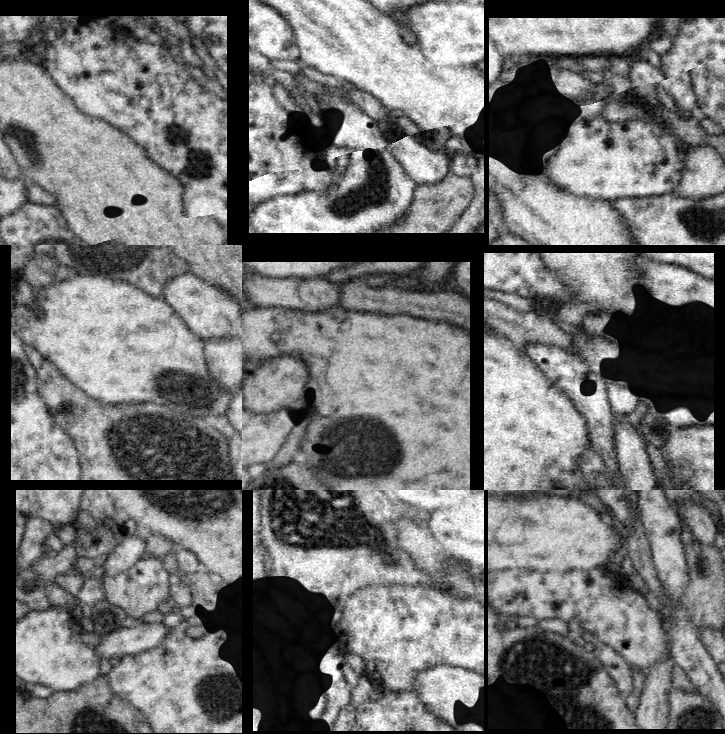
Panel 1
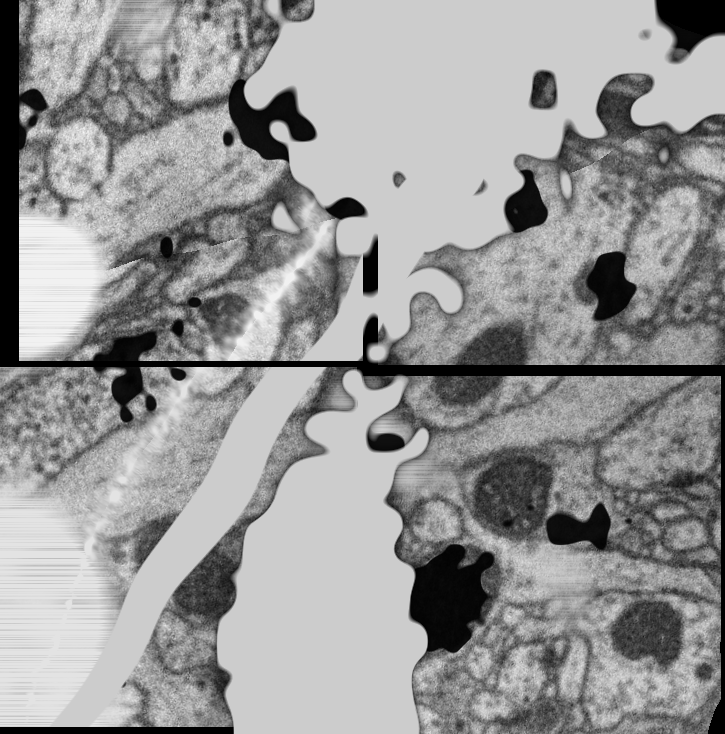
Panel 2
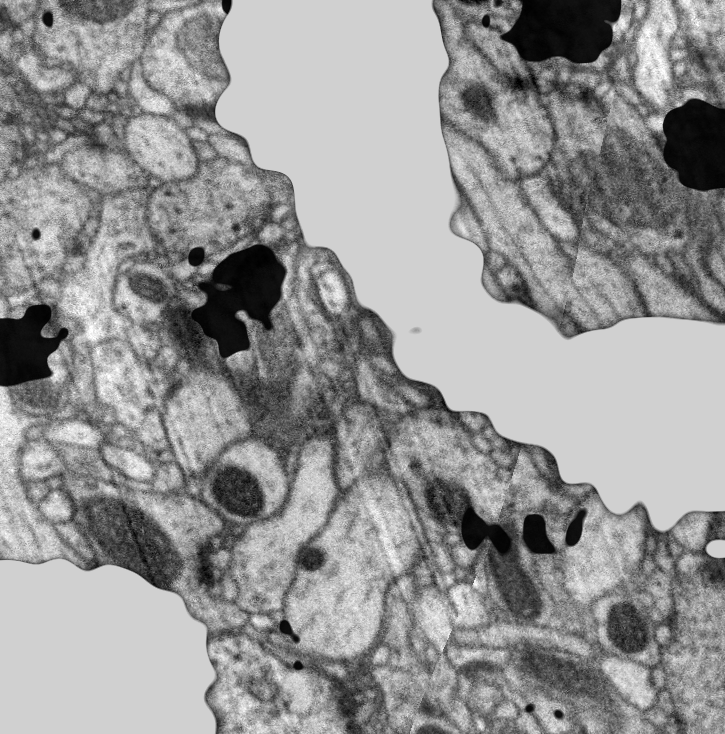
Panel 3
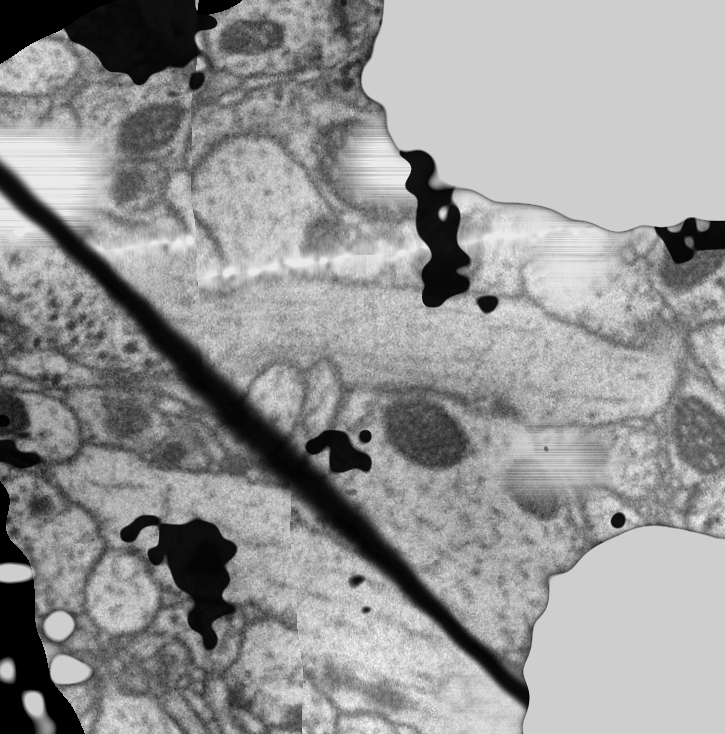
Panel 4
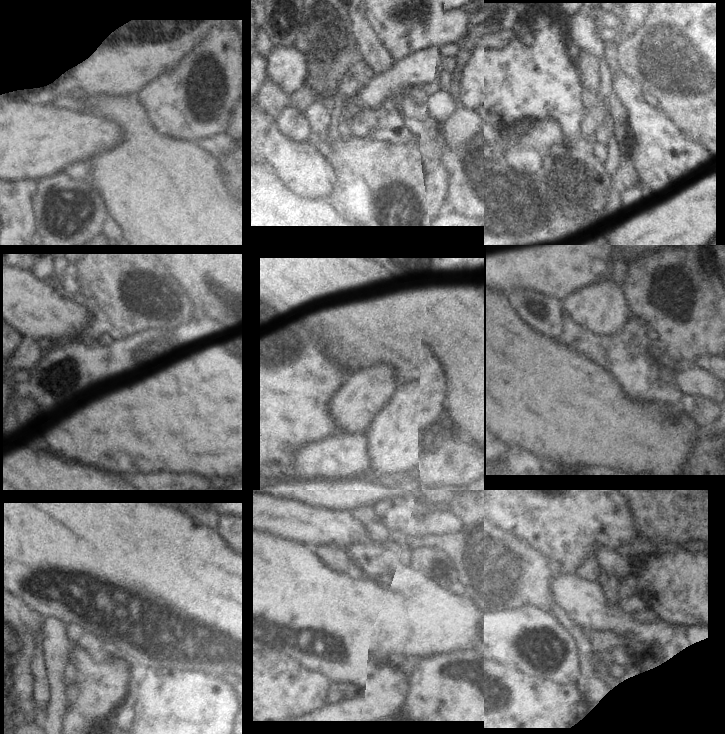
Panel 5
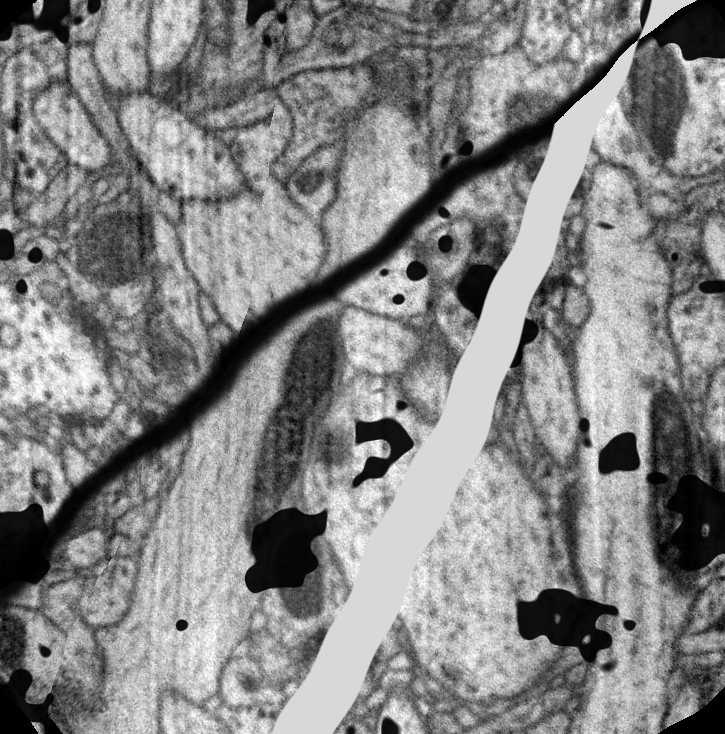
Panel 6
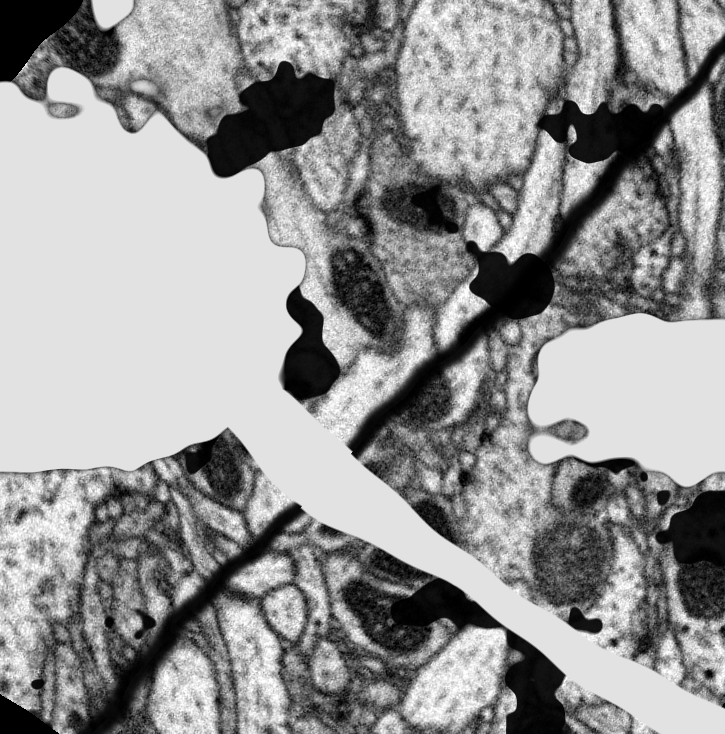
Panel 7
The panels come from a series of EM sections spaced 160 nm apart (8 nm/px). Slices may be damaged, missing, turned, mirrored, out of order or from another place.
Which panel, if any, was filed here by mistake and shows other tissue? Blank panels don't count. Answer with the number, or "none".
3

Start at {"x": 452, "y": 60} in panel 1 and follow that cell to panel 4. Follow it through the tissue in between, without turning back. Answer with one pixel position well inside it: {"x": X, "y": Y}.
{"x": 122, "y": 596}

